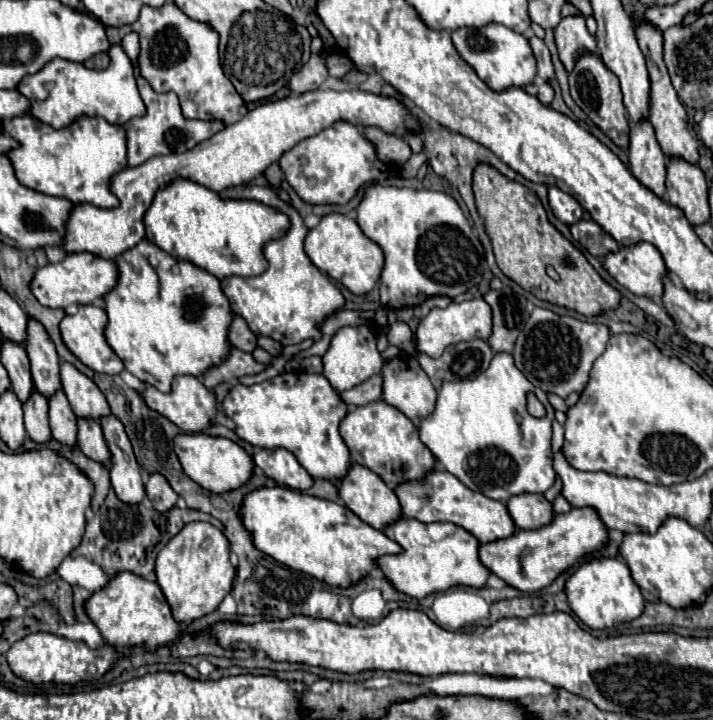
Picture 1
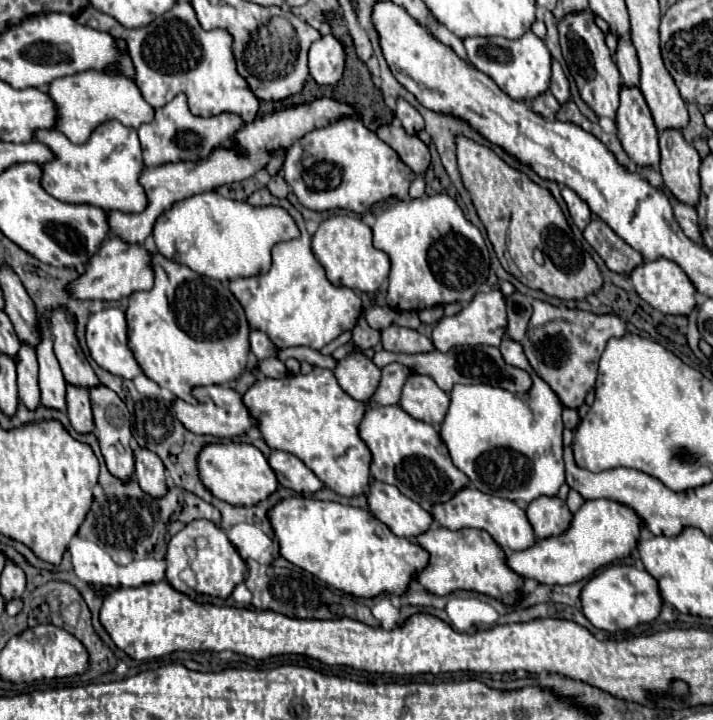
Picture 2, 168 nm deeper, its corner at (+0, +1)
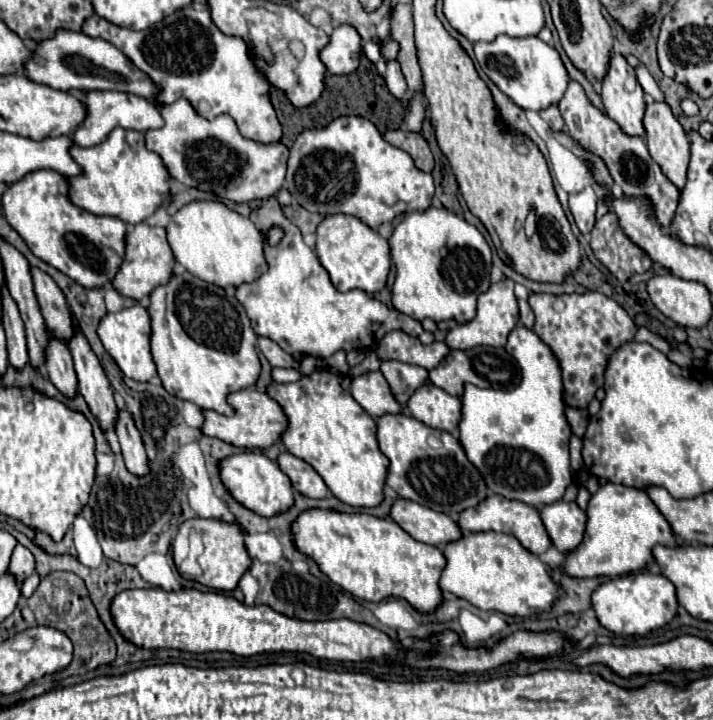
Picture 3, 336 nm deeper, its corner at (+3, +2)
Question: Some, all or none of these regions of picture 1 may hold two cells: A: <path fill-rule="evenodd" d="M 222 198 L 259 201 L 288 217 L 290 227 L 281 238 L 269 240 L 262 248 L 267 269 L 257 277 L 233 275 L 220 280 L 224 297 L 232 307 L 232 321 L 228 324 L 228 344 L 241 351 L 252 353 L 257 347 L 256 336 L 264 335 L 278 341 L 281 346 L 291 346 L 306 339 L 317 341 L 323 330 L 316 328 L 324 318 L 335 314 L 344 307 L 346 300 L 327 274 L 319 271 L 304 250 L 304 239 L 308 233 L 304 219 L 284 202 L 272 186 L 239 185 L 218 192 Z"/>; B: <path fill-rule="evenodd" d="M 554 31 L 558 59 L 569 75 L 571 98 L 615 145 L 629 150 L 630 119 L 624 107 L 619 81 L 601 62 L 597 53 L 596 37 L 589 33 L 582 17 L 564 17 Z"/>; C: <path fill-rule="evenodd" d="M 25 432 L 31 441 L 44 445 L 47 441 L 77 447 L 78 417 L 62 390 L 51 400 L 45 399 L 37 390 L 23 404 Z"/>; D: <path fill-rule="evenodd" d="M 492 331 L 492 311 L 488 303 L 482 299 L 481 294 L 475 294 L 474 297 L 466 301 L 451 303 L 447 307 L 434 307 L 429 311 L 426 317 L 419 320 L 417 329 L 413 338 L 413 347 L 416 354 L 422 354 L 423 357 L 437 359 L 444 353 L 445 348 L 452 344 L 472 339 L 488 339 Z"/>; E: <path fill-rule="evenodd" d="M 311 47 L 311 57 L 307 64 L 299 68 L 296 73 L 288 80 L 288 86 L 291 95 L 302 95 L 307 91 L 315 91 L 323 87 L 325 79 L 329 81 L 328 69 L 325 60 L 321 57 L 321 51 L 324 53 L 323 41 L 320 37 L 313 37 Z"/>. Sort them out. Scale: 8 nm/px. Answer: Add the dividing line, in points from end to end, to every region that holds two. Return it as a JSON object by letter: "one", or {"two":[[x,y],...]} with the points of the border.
{"A":{"two":[[232,314],[238,314],[255,336]]},"B":{"two":[[596,53],[583,54],[574,63],[570,73]]},"C":{"two":[[48,400],[48,424],[52,439]]},"D":"one","E":"one"}

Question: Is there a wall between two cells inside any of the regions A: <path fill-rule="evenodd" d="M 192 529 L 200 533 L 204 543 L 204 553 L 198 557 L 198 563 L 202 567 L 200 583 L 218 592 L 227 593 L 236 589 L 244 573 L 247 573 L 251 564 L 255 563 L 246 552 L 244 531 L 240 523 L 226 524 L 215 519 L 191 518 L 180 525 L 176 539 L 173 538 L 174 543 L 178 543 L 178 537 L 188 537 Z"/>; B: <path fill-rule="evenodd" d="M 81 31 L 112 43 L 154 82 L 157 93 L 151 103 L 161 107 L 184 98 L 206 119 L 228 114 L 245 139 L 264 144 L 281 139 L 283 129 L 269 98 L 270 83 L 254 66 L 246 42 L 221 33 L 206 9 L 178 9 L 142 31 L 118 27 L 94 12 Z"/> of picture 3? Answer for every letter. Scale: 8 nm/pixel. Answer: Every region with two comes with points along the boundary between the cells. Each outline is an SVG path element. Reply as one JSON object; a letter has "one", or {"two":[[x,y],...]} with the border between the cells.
{"A":"one","B":"one"}

